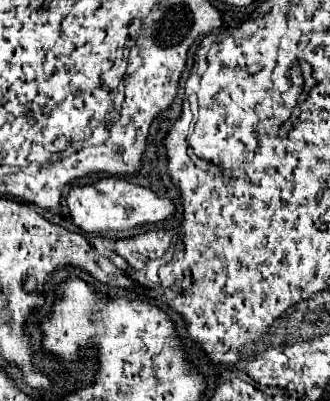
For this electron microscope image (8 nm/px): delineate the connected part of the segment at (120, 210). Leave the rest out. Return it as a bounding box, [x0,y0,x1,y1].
[66,177,174,235]

